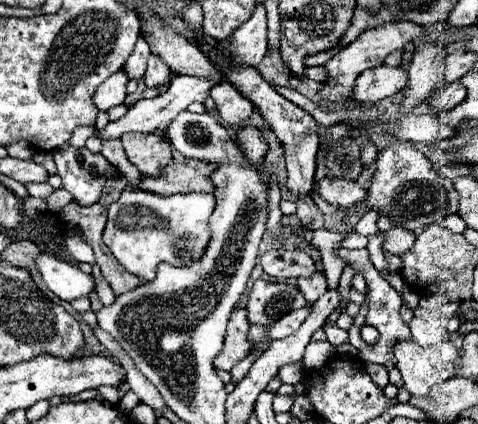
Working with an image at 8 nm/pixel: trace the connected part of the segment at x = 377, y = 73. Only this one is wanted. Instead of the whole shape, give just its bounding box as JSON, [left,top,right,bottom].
[352,66,408,104]

